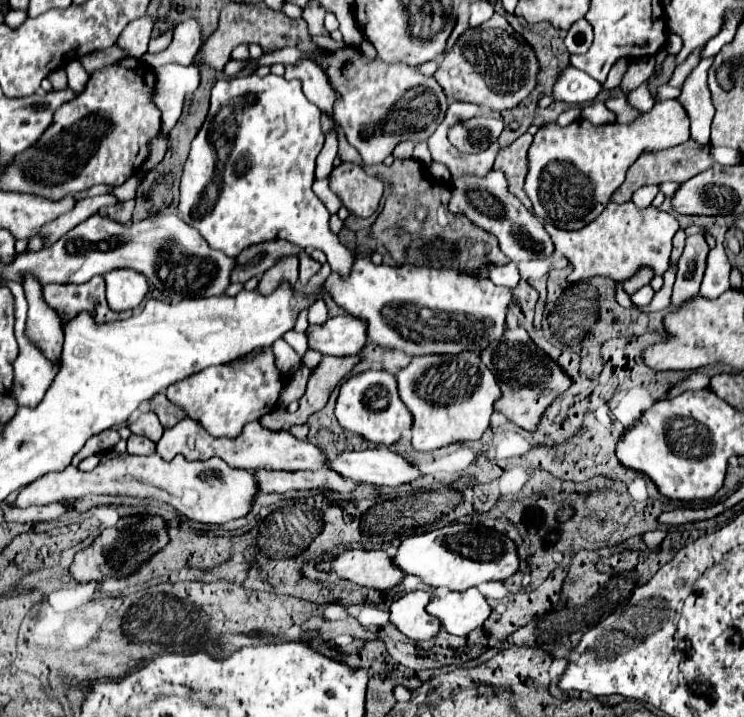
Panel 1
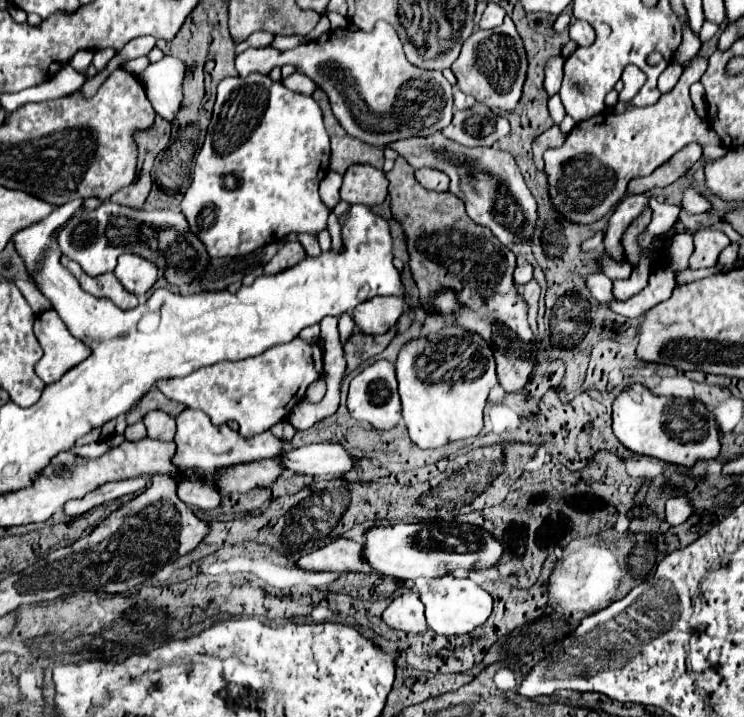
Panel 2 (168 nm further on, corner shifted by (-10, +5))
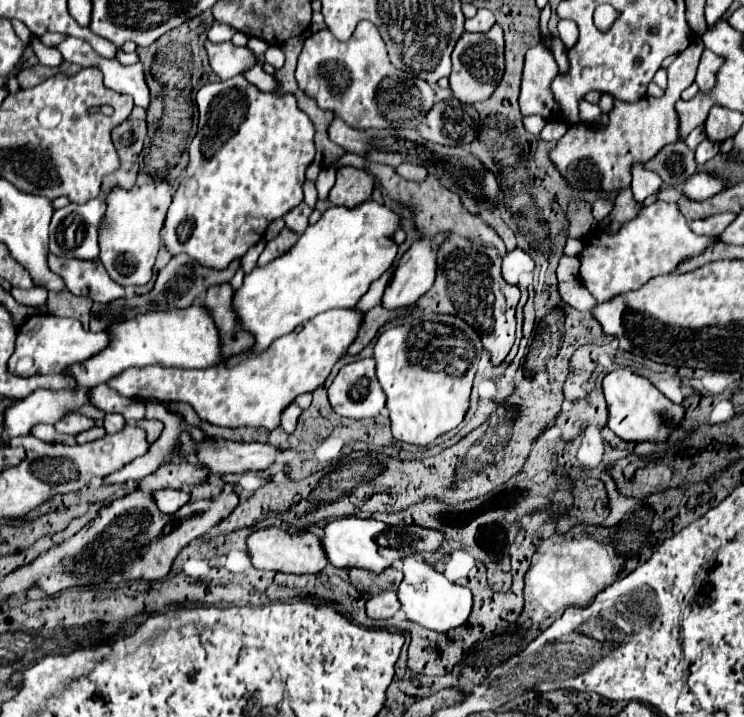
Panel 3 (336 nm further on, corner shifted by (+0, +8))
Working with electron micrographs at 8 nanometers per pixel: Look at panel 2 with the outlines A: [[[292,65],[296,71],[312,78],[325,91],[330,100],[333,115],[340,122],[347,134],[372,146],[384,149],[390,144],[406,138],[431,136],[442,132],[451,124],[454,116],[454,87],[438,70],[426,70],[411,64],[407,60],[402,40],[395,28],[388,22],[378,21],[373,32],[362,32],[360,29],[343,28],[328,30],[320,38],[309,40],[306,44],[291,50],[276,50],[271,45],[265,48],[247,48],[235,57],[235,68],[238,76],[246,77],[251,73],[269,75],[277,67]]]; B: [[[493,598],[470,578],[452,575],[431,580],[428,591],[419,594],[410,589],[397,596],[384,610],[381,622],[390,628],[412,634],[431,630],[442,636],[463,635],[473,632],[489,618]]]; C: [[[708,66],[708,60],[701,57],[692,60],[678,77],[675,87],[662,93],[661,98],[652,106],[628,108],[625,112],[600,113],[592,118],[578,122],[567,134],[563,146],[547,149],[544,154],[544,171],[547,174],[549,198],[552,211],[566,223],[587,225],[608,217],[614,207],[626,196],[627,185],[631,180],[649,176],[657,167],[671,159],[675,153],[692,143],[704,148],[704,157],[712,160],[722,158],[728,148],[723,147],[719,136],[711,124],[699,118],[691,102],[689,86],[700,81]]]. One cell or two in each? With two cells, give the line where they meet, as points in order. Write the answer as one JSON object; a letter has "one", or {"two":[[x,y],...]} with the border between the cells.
{"A":"one","B":{"two":[[420,594],[419,599],[423,604],[426,623],[430,629]]},"C":"one"}

